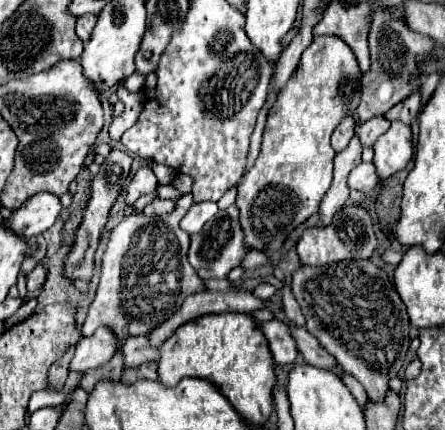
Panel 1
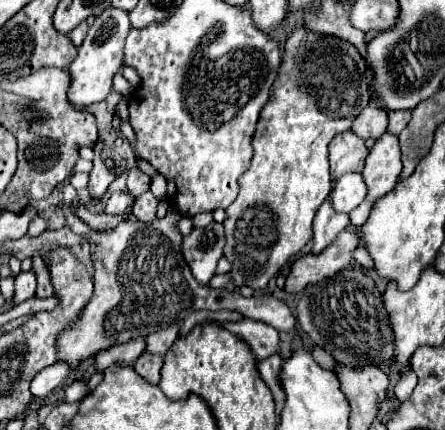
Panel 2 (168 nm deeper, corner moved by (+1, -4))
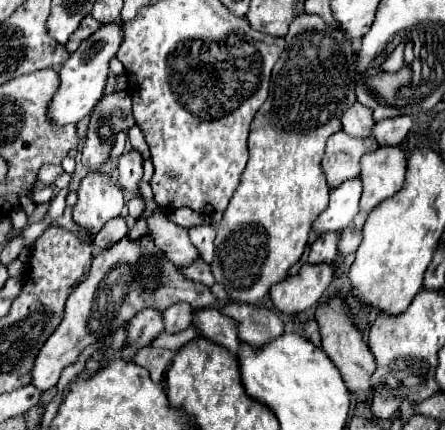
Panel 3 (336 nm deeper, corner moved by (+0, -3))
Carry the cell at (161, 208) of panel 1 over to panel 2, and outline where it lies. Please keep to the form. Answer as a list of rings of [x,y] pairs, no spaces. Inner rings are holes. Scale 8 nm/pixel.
[[[148,191],[140,197],[134,199],[134,205],[132,205],[132,215],[138,219],[138,221],[144,221],[144,223],[150,223],[156,219],[156,207],[158,207],[158,199]]]

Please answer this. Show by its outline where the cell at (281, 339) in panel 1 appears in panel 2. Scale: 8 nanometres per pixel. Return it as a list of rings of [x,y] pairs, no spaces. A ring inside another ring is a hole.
[[[240,319],[240,321],[226,321],[222,323],[224,329],[240,337],[254,353],[256,359],[266,359],[276,349],[280,349],[280,337],[278,331],[272,329],[272,325],[266,325],[262,321],[254,319]]]

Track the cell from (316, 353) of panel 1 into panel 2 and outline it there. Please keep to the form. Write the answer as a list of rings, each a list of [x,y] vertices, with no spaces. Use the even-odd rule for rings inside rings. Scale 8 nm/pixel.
[[[70,184],[63,188],[65,226],[74,233],[89,236],[94,261],[94,293],[80,317],[76,317],[76,321],[68,325],[68,329],[62,329],[60,337],[56,337],[58,363],[68,363],[76,369],[82,361],[110,345],[126,343],[140,333],[150,335],[162,327],[180,325],[186,315],[198,309],[232,309],[240,311],[244,317],[264,321],[278,331],[294,329],[296,319],[286,303],[268,297],[246,299],[238,291],[212,289],[208,285],[200,285],[192,277],[180,251],[182,235],[176,229],[180,213],[174,205],[170,205],[164,219],[154,219],[152,223],[122,221],[112,233],[98,233],[73,216],[70,205],[76,196],[77,192]]]

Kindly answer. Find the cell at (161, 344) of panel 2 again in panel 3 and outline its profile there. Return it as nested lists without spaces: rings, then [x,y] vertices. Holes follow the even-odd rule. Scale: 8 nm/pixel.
[[[173,304],[173,308],[167,308],[163,312],[163,322],[165,322],[167,334],[177,334],[177,332],[189,328],[191,320],[193,320],[193,310],[189,308],[189,304]]]

